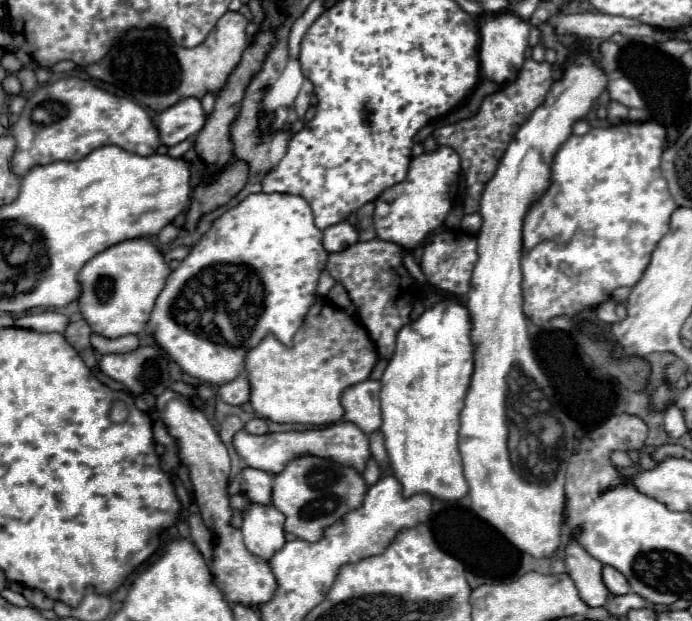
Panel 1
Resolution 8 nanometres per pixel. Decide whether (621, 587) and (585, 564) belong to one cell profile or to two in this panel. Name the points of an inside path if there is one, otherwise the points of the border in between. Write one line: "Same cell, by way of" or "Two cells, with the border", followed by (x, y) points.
Two cells, with the border (603, 566), (603, 571), (601, 572), (602, 579), (604, 579), (605, 586), (608, 587), (610, 596)

